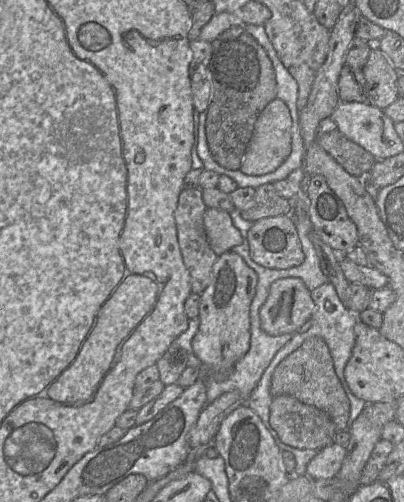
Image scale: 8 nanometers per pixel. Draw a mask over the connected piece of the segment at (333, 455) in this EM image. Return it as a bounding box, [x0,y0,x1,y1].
[306,442,347,480]

